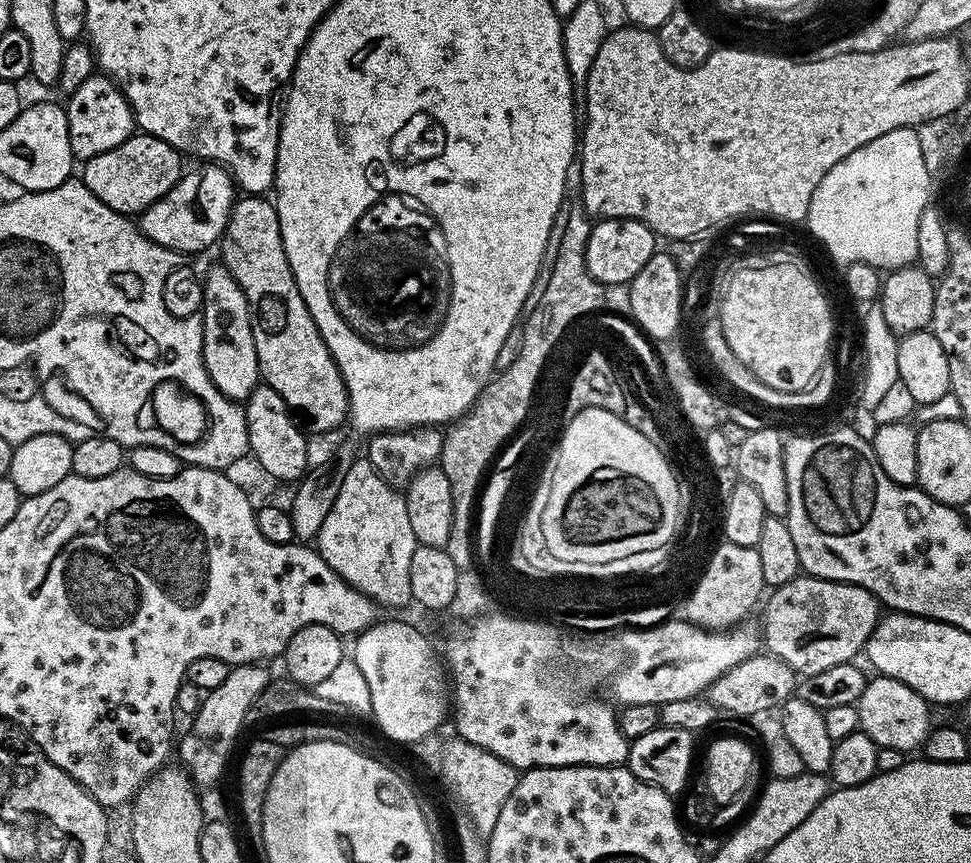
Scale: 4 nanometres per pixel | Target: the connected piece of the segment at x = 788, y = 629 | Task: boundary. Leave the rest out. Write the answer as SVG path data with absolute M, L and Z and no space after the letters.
M799 574L792 581L777 587L767 597L762 623L762 644L767 655L777 656L796 671L797 677L813 676L830 670L830 666L853 663L856 655L865 651L868 639L882 615L882 605L874 593L862 586L843 584L837 580L823 580L817 576Z

